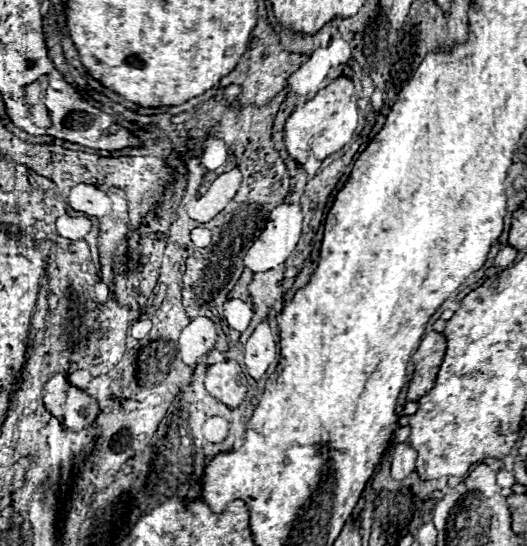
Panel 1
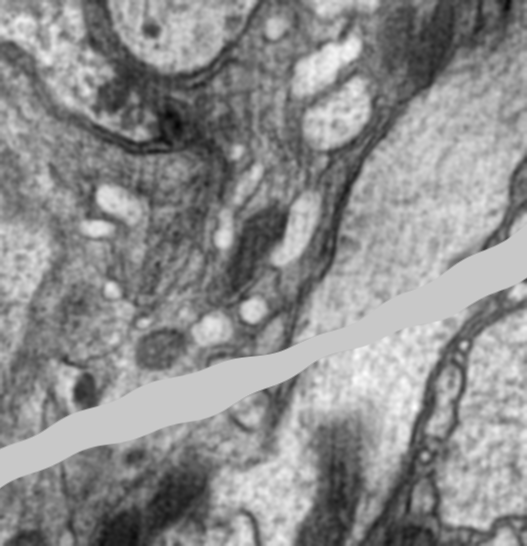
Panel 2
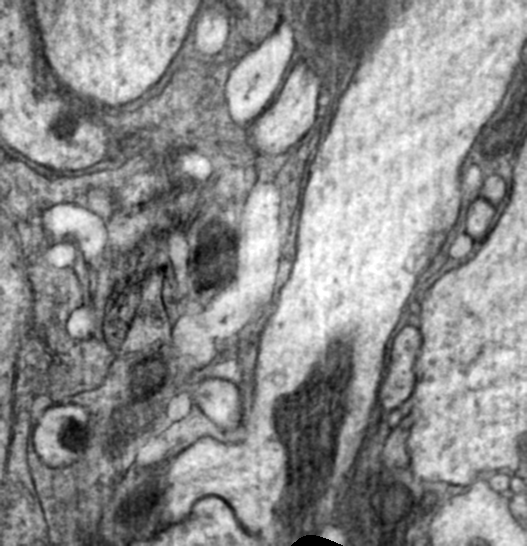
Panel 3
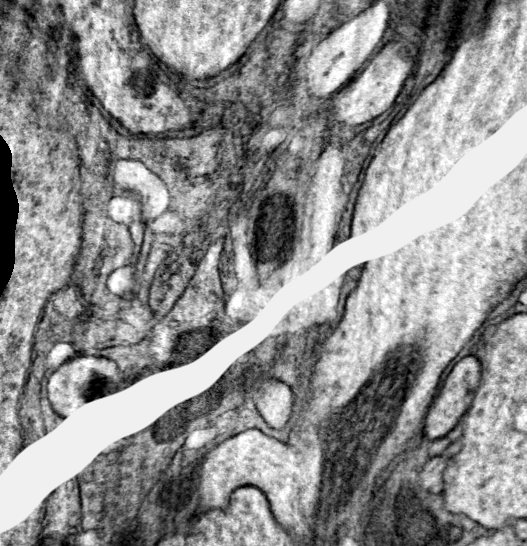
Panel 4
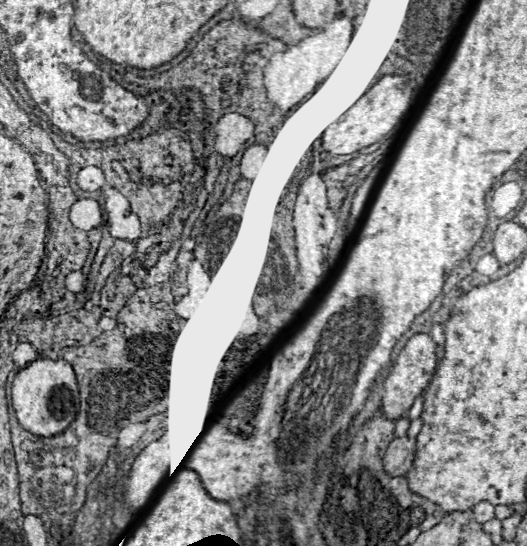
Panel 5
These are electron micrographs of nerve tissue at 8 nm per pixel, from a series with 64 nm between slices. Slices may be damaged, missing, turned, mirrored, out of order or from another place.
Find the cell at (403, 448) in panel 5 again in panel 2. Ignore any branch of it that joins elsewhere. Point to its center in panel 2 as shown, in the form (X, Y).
(423, 501)

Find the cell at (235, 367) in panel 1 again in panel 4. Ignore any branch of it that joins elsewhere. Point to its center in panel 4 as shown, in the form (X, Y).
(275, 401)

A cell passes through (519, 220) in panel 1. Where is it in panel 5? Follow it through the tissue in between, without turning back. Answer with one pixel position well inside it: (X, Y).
(511, 240)

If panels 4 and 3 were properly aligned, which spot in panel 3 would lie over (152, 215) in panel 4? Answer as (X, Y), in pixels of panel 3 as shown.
(94, 253)

